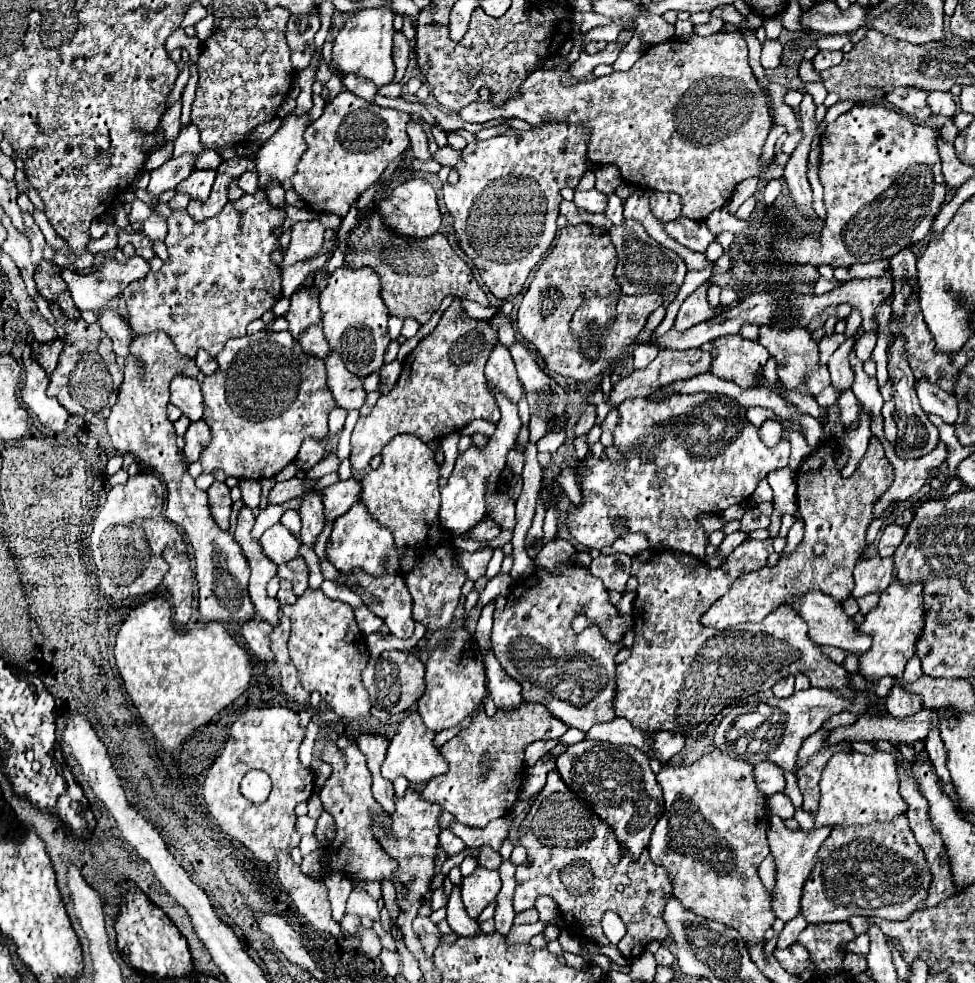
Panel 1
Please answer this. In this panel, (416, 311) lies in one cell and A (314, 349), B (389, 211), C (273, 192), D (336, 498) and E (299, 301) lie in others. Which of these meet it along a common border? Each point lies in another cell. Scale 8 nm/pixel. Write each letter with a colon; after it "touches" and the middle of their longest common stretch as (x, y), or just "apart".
A: apart
B: touches (397, 230)
C: apart
D: apart
E: apart

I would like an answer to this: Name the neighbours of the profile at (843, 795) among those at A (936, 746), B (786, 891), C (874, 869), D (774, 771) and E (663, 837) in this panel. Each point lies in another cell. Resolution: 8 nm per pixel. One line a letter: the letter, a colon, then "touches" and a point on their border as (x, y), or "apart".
A: apart
B: touches (824, 825)
C: touches (871, 822)
D: apart
E: apart

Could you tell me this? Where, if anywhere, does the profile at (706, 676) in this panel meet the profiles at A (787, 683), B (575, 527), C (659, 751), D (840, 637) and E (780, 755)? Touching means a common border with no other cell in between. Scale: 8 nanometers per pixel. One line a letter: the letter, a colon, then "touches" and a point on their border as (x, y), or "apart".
A: touches (781, 678)
B: touches (679, 551)
C: touches (670, 731)
D: touches (806, 624)
E: touches (835, 693)

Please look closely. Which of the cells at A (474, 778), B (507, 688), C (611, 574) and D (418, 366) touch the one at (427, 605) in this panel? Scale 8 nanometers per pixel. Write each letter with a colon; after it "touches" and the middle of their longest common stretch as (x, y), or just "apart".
A: apart
B: apart
C: apart
D: touches (403, 434)

